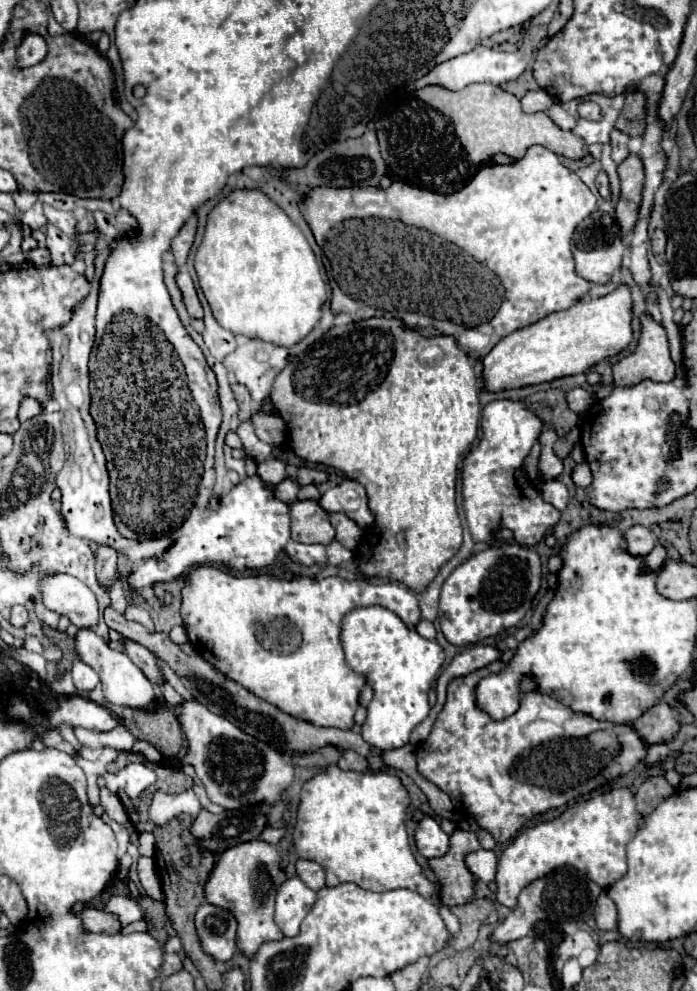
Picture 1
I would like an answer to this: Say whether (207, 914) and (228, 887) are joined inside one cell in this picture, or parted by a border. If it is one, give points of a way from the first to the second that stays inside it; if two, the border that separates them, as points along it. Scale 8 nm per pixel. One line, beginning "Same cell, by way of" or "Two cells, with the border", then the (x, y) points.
Two cells, with the border (206, 902), (230, 911), (236, 918), (237, 950)

